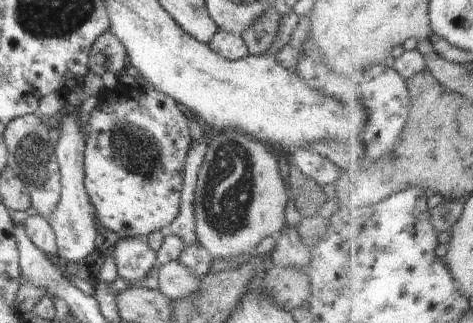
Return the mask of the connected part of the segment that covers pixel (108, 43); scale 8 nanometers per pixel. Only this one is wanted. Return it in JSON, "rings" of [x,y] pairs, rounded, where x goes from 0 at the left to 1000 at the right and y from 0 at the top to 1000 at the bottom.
{"rings":[[[233,96],[214,105],[188,167],[190,223],[216,235],[222,223],[254,232],[271,217],[271,170],[256,130]]]}

